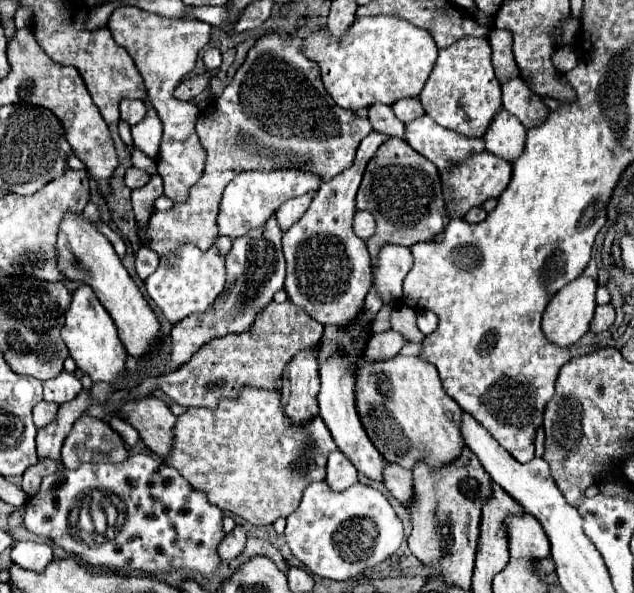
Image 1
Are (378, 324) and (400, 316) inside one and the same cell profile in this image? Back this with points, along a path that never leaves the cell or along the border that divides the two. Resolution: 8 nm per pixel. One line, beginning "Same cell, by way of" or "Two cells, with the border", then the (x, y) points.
Two cells, with the border (391, 328), (390, 314), (392, 311), (392, 306)

